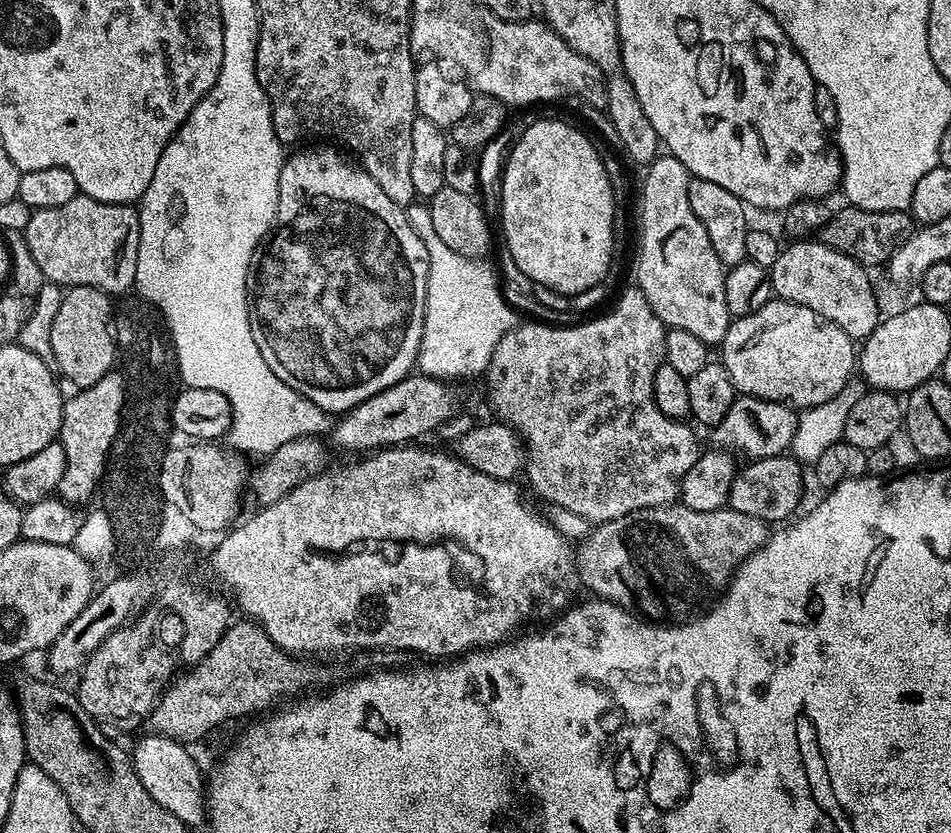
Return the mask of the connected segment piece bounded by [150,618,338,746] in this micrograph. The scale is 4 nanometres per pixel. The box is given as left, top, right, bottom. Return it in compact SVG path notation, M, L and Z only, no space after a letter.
M238 620L229 623L210 654L206 654L199 664L191 665L181 680L173 679L172 689L170 684L167 691L159 697L150 716L150 721L156 727L153 729L159 735L169 736L188 746L191 745L191 740L202 739L227 714L231 704L236 707L238 715L244 716L259 708L271 709L276 706L271 704L278 703L283 696L299 697L312 690L307 688L312 688L315 684L332 686L337 683L338 677L330 669L323 668L320 664L303 664L302 661L295 660L300 658L275 644L264 627L255 620Z

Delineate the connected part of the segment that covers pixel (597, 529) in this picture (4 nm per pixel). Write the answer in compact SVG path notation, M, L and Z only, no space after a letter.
M673 502L634 510L622 518L596 524L589 536L579 541L574 555L580 583L585 589L593 588L596 591L593 593L603 593L600 591L604 588L604 576L616 576L622 587L629 588L636 595L636 604L641 608L639 611L649 621L664 622L667 616L688 612L719 597L731 582L736 568L750 554L754 554L754 550L762 547L769 535L769 521L754 518L754 514L738 514L738 510L727 506L718 510L690 510L690 506Z

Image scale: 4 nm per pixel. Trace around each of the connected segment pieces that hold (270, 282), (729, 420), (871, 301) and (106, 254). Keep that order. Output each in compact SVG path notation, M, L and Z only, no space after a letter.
M316 146L313 152L296 152L287 157L282 166L282 174L280 175L280 193L278 194L278 210L276 211L276 223L272 226L270 235L265 239L264 243L257 248L252 255L252 266L250 269L250 315L252 317L252 337L254 342L258 342L258 350L262 350L262 358L266 362L266 366L270 366L270 370L274 370L274 374L278 374L278 378L282 378L282 382L286 382L286 386L290 386L298 394L302 394L310 402L314 402L322 411L329 414L343 414L351 410L354 406L358 406L366 398L370 398L374 394L378 394L382 390L386 390L390 386L394 386L398 381L403 380L405 376L413 371L414 365L417 363L420 354L420 339L422 338L422 330L424 329L424 307L426 306L426 294L428 293L428 251L422 242L422 238L414 230L414 226L410 226L408 221L408 213L401 205L390 202L390 198L386 198L386 194L382 191L382 186L378 186L378 182L374 182L374 178L370 178L370 174L365 172L363 168L352 164L348 160L343 160L336 152L324 148L328 146Z
M740 394L730 410L726 410L726 418L711 429L712 440L716 443L713 445L720 450L729 448L733 453L741 452L749 461L785 455L794 438L797 417L797 409L779 400L760 400Z
M812 238L797 239L789 248L787 245L770 269L772 290L779 299L814 310L853 338L869 336L882 319L868 272L869 269L854 258Z
M78 194L62 206L35 209L23 234L45 281L61 286L67 281L74 285L99 284L103 292L108 288L117 288L123 292L125 284L132 278L131 266L135 264L135 243L139 232L137 217L138 212L133 205L111 204Z

